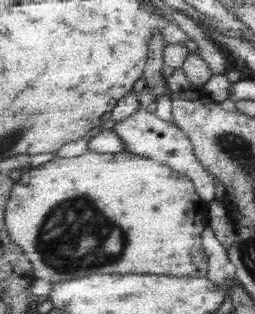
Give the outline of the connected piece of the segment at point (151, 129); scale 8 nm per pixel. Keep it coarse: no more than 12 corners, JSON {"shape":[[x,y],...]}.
{"shape":[[155,113],[113,129],[126,151],[161,161],[216,200],[216,179],[189,133]]}

